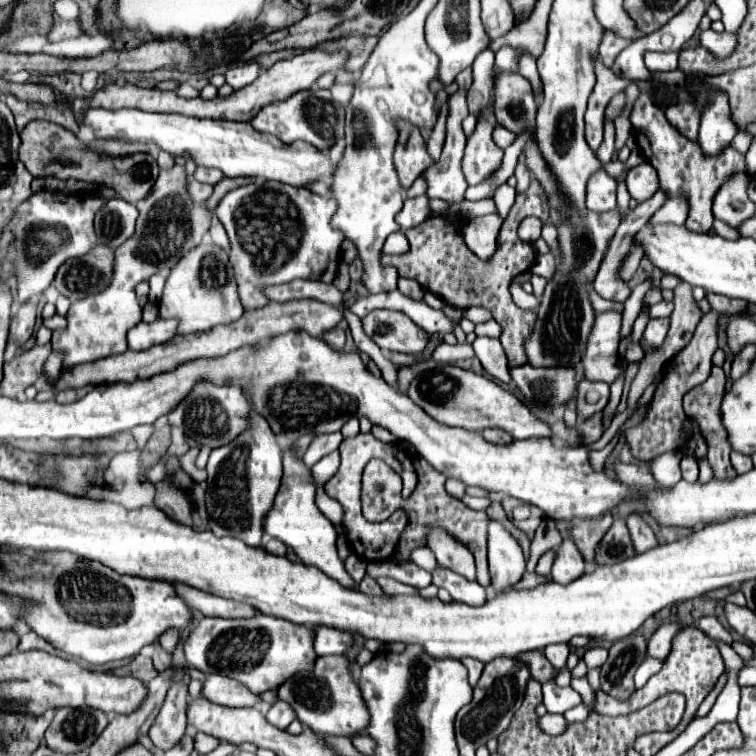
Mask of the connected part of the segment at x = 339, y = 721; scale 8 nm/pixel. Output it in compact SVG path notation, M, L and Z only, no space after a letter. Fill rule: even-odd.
M319 656L313 670L299 672L281 684L279 700L291 704L299 722L319 734L353 736L363 732L369 724L369 712L361 698L359 686L347 668L345 656Z

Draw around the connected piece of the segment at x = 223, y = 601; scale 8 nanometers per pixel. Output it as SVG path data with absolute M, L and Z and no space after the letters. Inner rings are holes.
M175 584L177 594L191 606L197 608L197 612L201 612L203 616L217 616L217 618L249 618L249 616L257 616L257 608L253 608L251 604L241 604L235 600L227 600L227 598L219 598L213 596L209 592L201 592L195 588L189 588L185 584Z

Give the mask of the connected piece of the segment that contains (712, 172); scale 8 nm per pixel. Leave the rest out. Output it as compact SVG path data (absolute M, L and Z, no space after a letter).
M641 92L639 100L633 106L631 112L631 124L635 132L635 140L645 156L645 160L657 170L661 188L669 196L685 194L689 200L689 218L685 226L693 232L709 232L713 226L713 214L711 214L711 200L719 186L733 174L733 172L743 172L745 168L745 158L735 152L731 146L727 146L717 158L707 158L703 156L701 148L697 142L691 142L683 138L665 118L665 112L655 106L649 98L647 92Z

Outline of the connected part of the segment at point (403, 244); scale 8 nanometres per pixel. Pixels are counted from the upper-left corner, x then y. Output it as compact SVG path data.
M395 232L385 240L383 246L383 254L387 255L401 255L409 250L409 242L403 232Z

